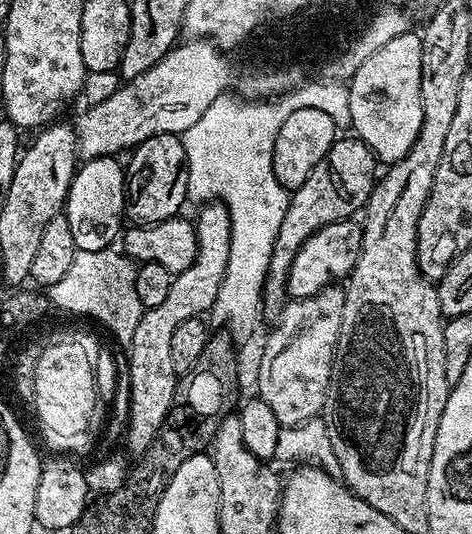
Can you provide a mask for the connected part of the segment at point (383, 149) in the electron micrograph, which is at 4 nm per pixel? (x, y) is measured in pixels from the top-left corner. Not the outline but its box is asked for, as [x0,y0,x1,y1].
[349,31,424,166]

